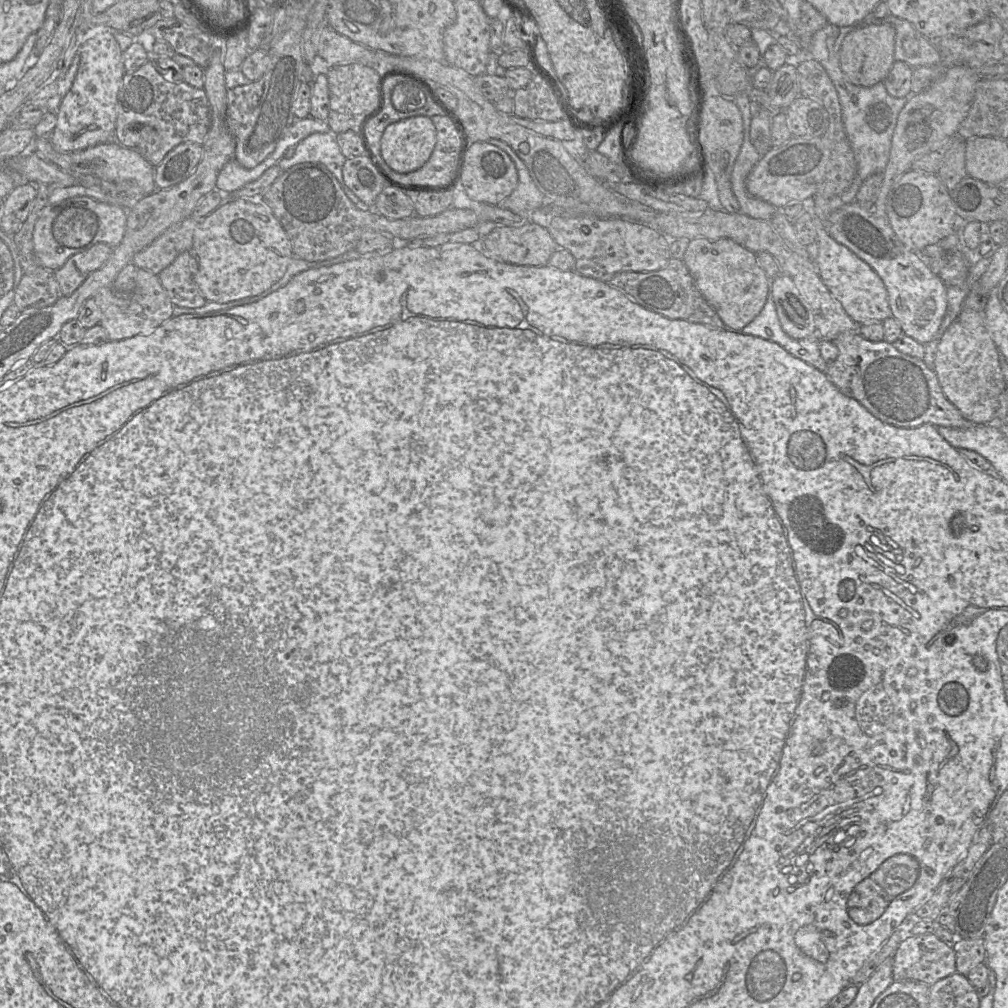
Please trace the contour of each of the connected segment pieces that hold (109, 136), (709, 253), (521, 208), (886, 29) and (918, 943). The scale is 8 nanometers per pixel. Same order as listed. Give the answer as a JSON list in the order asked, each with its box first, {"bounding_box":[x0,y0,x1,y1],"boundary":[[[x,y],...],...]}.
[{"bounding_box":[50,31,125,151],"boundary":[[[106,31],[103,33],[99,33],[94,37],[87,39],[79,48],[80,64],[78,67],[78,71],[76,73],[76,77],[74,79],[71,89],[69,90],[69,92],[66,94],[66,96],[62,99],[60,103],[58,113],[56,114],[57,123],[50,140],[51,143],[54,145],[54,147],[61,151],[81,151],[99,144],[115,142],[115,128],[116,128],[116,119],[117,119],[117,98],[118,98],[119,90],[122,86],[122,80],[125,75],[125,69],[123,65],[123,51],[120,49],[120,46],[114,37],[114,32],[119,32],[119,31]]]},{"bounding_box":[682,238,768,331],"boundary":[[[695,238],[689,242],[682,260],[691,273],[697,289],[716,311],[725,328],[733,331],[742,330],[763,309],[768,296],[768,276],[760,266],[756,253],[727,238],[718,240]]]},{"bounding_box":[488,139,546,216],"boundary":[[[489,139],[488,143],[502,149],[513,160],[518,172],[518,184],[514,191],[499,206],[509,209],[517,215],[529,216],[545,205],[546,198],[533,182],[524,162],[505,142]]]},{"bounding_box":[840,25,895,87],"boundary":[[[872,25],[849,33],[840,49],[840,67],[846,79],[859,87],[872,87],[883,82],[895,60],[895,29],[889,25]]]},{"bounding_box":[893,934,956,986],"boundary":[[[935,934],[911,935],[902,941],[893,956],[893,979],[913,980],[929,986],[956,972],[956,954],[949,943]]]}]

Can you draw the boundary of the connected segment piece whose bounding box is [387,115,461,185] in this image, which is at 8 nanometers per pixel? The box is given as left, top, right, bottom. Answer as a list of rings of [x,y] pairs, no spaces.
[[[445,115],[430,118],[436,128],[436,145],[426,164],[410,173],[397,173],[387,166],[391,175],[402,183],[445,185],[453,177],[461,143],[459,133]]]

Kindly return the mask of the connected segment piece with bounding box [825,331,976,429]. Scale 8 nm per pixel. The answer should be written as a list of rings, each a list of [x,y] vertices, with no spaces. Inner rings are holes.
[[[858,331],[842,333],[832,342],[837,346],[839,353],[836,360],[828,365],[826,376],[844,395],[860,402],[882,422],[903,428],[932,424],[935,427],[966,429],[976,425],[964,418],[945,397],[935,372],[929,369],[922,359],[903,354],[886,341],[871,342]]]

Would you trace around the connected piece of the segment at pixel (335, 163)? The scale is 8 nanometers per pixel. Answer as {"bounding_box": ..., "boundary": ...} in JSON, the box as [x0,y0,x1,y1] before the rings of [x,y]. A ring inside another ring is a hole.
{"bounding_box":[277,132,369,210],"boundary":[[[331,132],[309,135],[297,144],[293,157],[283,157],[278,161],[277,165],[283,172],[300,163],[320,163],[335,176],[343,192],[357,208],[368,210],[369,207],[344,182],[343,166],[347,158],[341,152],[336,135]]]}

